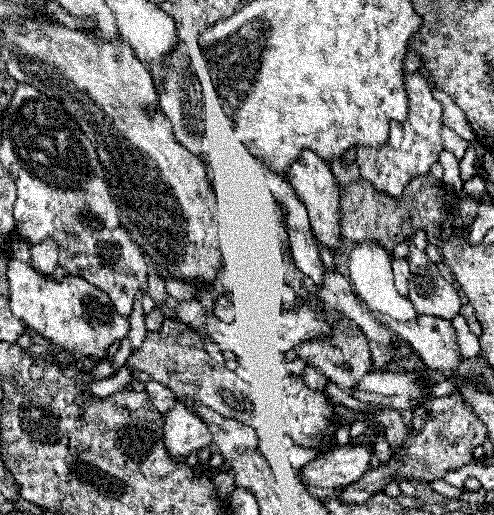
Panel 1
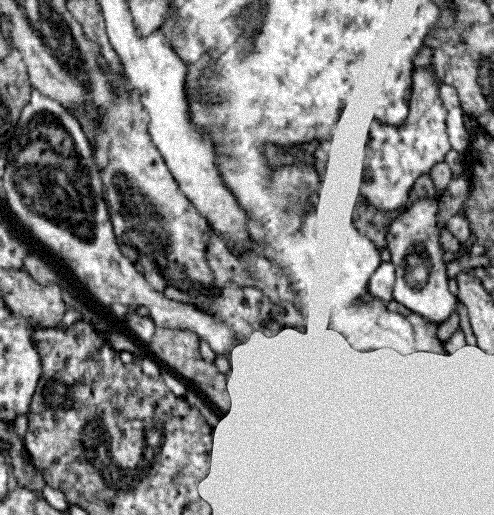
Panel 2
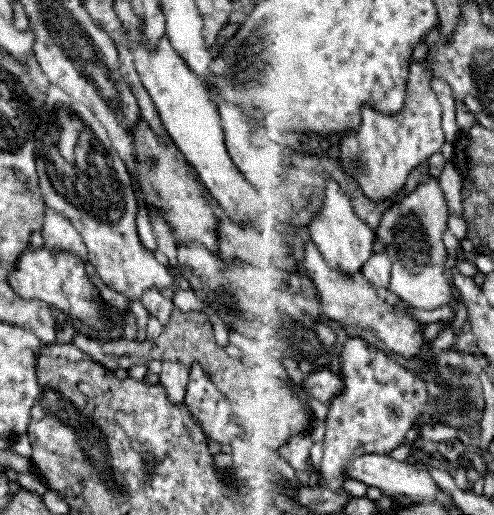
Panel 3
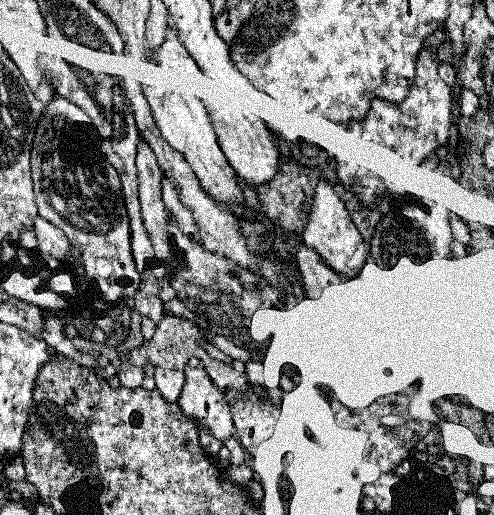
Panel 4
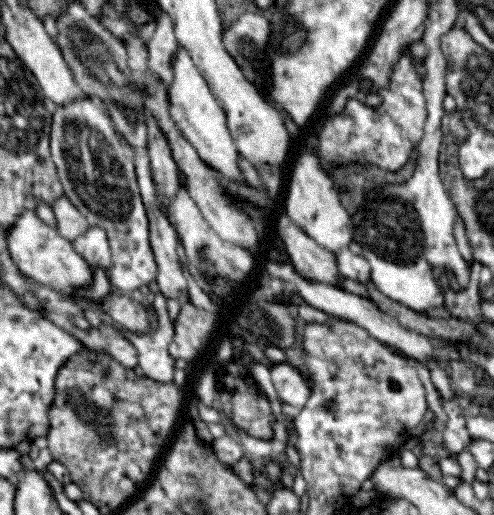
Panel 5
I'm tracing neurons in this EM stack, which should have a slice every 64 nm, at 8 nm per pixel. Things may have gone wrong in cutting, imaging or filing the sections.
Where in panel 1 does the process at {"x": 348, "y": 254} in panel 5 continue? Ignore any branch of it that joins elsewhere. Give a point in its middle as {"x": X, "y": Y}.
{"x": 402, "y": 275}

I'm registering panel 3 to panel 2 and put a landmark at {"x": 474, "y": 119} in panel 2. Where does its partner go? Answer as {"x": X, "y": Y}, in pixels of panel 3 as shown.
{"x": 467, "y": 114}

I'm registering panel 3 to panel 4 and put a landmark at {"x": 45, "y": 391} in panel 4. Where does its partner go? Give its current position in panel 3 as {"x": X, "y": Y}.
{"x": 53, "y": 378}

